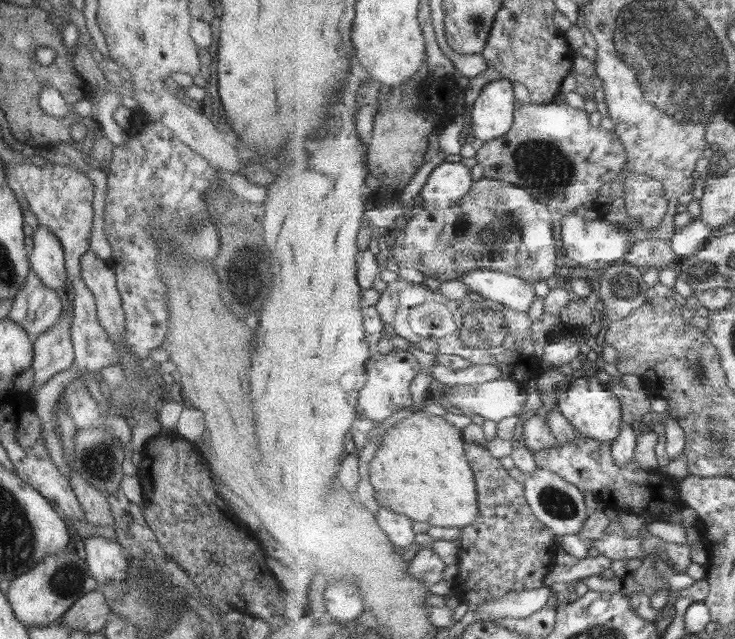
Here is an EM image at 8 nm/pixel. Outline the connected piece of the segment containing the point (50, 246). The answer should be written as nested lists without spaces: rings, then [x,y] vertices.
[[[43,225],[32,232],[32,250],[28,256],[30,269],[35,276],[53,290],[61,288],[66,280],[64,254],[58,238]]]

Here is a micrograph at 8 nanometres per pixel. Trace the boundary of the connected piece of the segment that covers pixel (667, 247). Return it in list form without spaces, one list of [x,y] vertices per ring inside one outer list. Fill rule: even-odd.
[[[645,239],[633,244],[624,261],[636,266],[643,273],[649,268],[660,270],[677,267],[680,259],[673,250],[672,239]]]

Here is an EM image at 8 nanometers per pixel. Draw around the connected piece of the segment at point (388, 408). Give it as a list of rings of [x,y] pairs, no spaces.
[[[395,348],[387,354],[373,353],[367,368],[368,381],[361,391],[360,404],[357,405],[360,414],[374,422],[383,422],[395,412],[414,404],[411,398],[411,382],[422,372],[422,366],[412,352]]]

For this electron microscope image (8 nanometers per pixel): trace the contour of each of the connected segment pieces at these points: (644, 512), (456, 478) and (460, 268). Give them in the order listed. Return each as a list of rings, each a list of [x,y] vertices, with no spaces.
[[[581,434],[571,442],[557,443],[551,448],[533,451],[539,469],[554,472],[569,484],[574,484],[583,494],[591,492],[595,500],[619,512],[640,515],[647,520],[667,520],[679,514],[685,503],[680,498],[679,483],[671,482],[657,471],[643,468],[636,458],[626,465],[618,465],[612,453],[612,443],[585,438]]]
[[[415,411],[387,430],[375,458],[369,462],[369,481],[380,507],[408,516],[411,520],[445,528],[463,528],[479,516],[476,476],[465,452],[462,431],[441,416]]]
[[[483,176],[482,179],[479,179],[475,184],[473,184],[471,192],[465,195],[461,204],[445,210],[422,210],[422,212],[416,212],[407,224],[401,224],[401,228],[394,233],[392,238],[393,246],[390,253],[400,267],[407,266],[418,268],[425,277],[436,279],[440,283],[463,278],[463,276],[467,274],[466,272],[481,269],[493,269],[504,272],[504,274],[516,275],[529,283],[539,282],[541,280],[553,283],[557,276],[558,267],[560,266],[559,259],[561,255],[559,253],[560,249],[558,249],[557,244],[555,244],[557,240],[555,240],[555,236],[553,236],[553,220],[557,219],[558,216],[559,214],[553,214],[547,204],[539,202],[534,197],[534,194],[525,190],[525,188],[515,186],[509,182],[489,179],[488,177]]]

